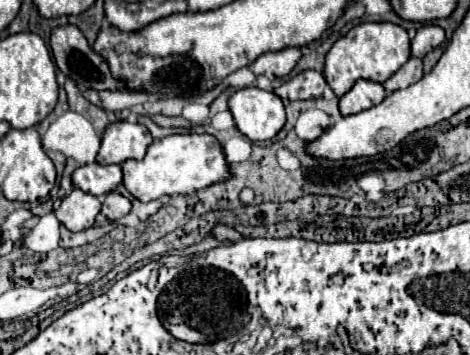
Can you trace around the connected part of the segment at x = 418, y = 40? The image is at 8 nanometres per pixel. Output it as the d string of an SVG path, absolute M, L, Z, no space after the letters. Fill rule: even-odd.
M424 25L412 39L412 55L422 59L426 53L440 47L442 43L444 43L444 29L438 25Z

